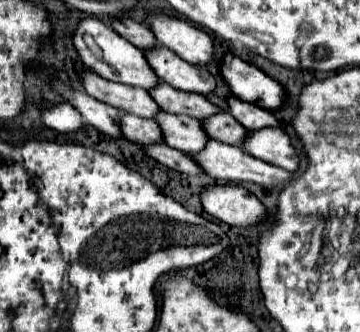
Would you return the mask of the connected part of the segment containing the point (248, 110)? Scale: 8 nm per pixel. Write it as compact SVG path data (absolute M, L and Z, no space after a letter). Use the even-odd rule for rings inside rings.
M229 98L231 114L239 124L243 124L247 130L261 130L261 128L277 128L279 120L265 108L259 108L257 104L243 102L239 98Z

